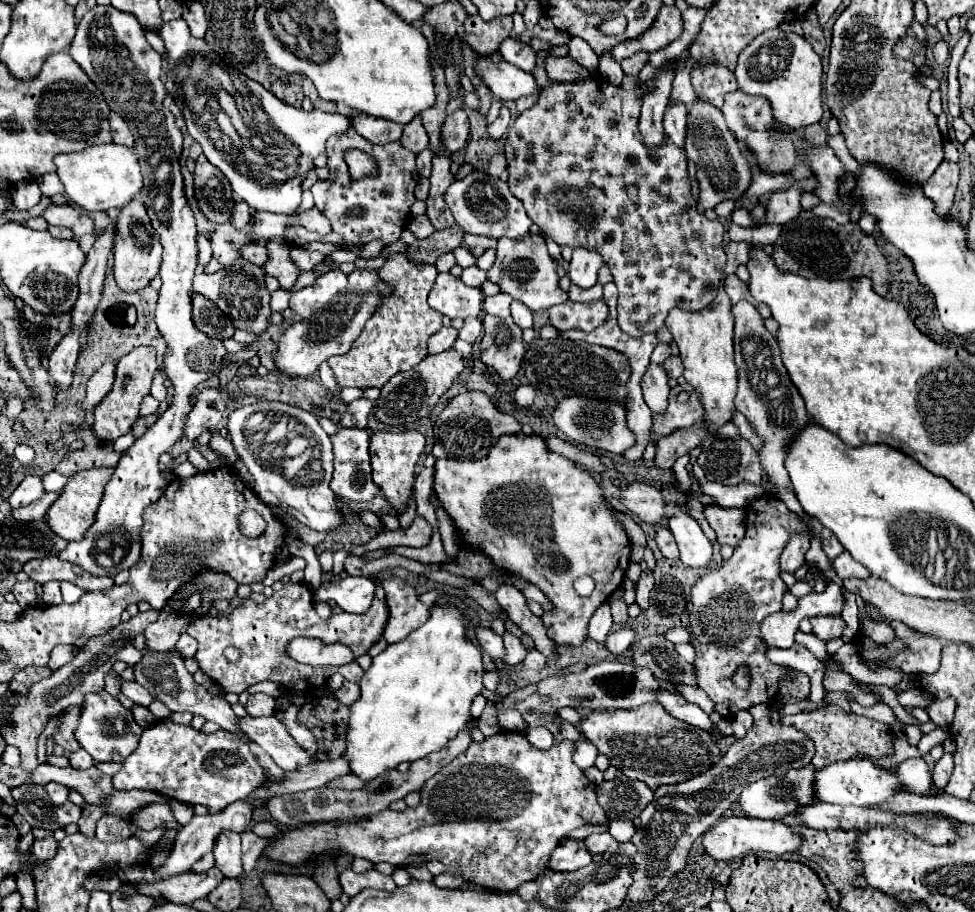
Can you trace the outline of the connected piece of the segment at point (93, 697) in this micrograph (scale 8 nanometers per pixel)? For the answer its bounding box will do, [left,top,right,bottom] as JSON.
[74,691,140,763]

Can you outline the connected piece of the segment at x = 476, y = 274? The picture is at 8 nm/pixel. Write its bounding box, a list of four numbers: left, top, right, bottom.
[460,265,486,287]

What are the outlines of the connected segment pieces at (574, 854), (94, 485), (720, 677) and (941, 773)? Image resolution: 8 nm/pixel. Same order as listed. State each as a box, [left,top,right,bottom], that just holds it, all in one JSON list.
[[548,841,592,871],[46,467,114,541],[688,495,808,719],[932,753,954,787]]

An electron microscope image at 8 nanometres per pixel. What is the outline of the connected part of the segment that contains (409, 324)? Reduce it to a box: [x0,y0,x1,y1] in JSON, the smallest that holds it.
[328,253,442,387]

